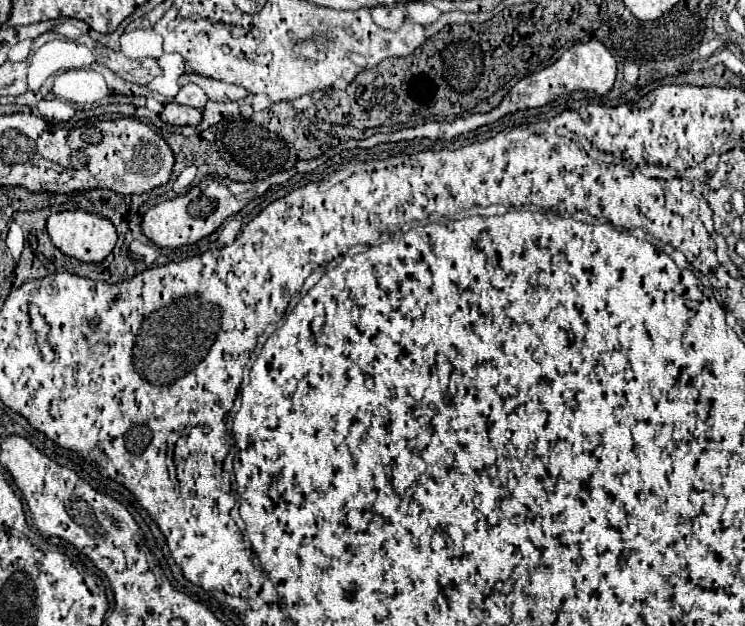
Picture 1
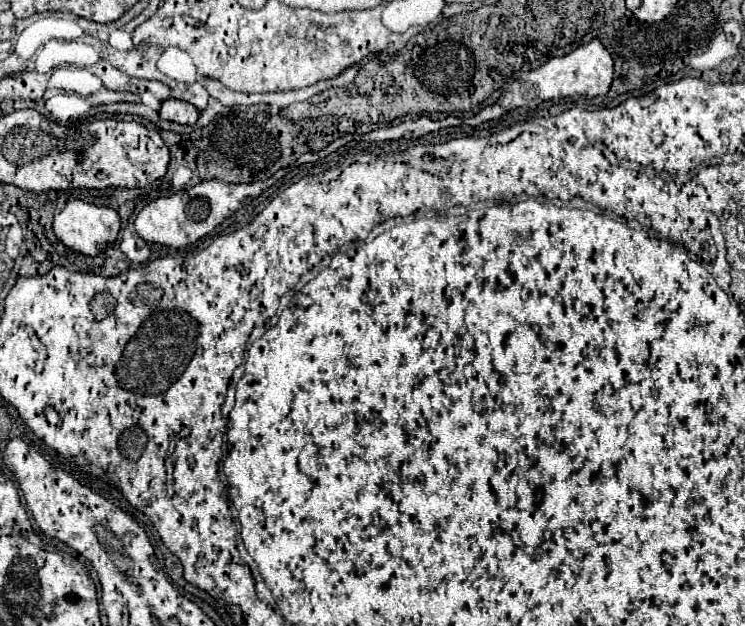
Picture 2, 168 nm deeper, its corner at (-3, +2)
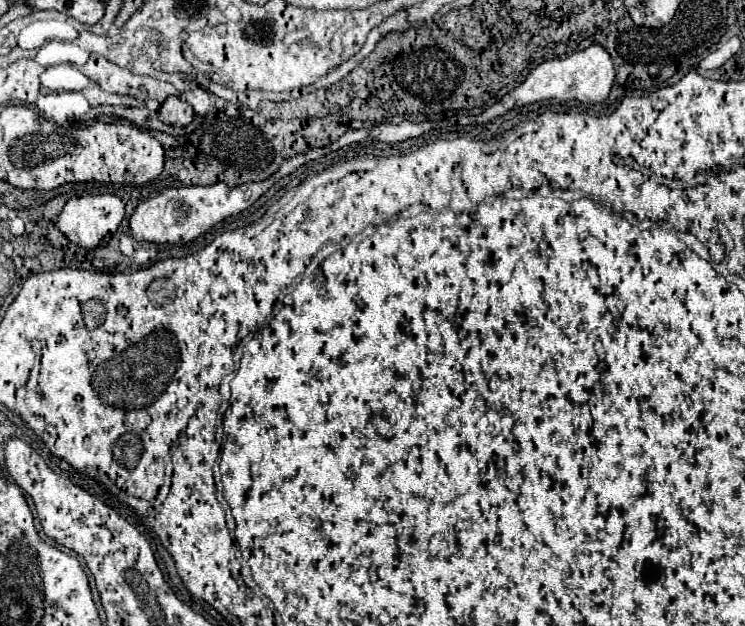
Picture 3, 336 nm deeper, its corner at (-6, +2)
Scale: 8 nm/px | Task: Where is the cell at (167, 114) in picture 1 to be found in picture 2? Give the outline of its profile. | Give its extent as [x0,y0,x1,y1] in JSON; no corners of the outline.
[159,99,199,125]

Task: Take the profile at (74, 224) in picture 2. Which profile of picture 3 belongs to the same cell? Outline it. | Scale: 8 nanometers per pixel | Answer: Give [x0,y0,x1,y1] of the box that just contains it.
[58,195,124,249]

